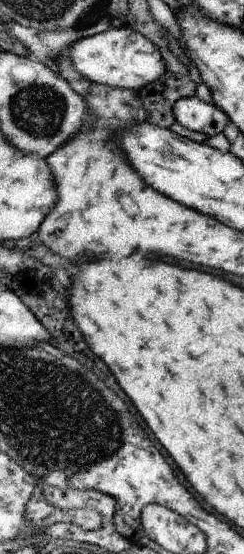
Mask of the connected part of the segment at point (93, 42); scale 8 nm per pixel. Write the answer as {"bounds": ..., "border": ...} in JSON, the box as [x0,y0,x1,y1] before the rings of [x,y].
{"bounds":[70,26,167,91],"border":[[[126,26],[105,28],[97,34],[70,43],[71,61],[78,73],[94,84],[139,91],[158,81],[167,72],[161,51],[145,35]]]}

